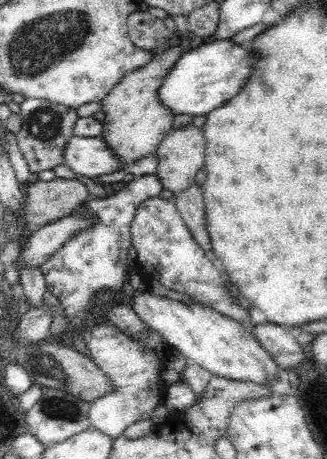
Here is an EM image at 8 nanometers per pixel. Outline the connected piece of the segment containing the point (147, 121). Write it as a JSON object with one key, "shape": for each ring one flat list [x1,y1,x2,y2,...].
{"shape":[[178,37,161,54,155,54,146,61,143,67,135,69,121,78,121,81,101,101,101,111,105,114,103,119,103,133,101,138,107,148,125,165,131,165,153,154,165,137,173,130,173,114,157,100,157,90,164,80,165,74,173,69,175,60,181,55]]}

